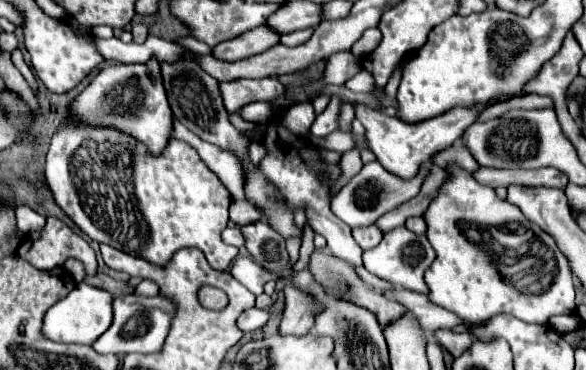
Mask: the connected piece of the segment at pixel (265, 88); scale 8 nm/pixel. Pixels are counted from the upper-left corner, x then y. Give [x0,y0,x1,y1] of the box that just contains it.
[219,77,285,113]

